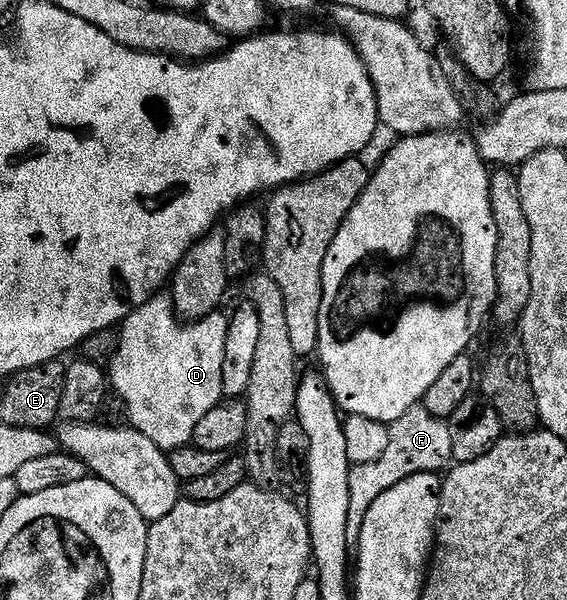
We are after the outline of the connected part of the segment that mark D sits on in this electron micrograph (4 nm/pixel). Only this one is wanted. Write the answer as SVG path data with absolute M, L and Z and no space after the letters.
M157 293L119 324L120 344L110 360L111 390L120 394L132 418L131 426L165 453L189 446L198 421L225 398L222 356L226 353L228 320L227 314L217 313L182 325L171 298Z

